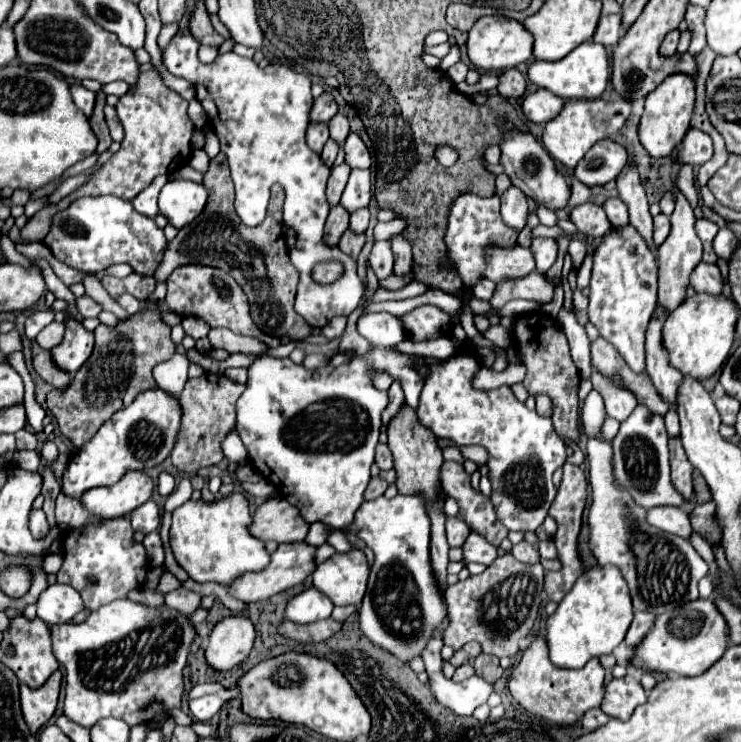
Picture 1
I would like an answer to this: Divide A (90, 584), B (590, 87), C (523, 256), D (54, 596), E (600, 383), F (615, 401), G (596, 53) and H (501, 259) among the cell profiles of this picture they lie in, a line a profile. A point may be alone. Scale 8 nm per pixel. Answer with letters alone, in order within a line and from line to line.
A
B G
C H
D
E F

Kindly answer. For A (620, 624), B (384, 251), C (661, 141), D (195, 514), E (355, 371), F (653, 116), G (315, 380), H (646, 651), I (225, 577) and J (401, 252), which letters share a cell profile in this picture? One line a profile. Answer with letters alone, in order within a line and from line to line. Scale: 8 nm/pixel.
A
B
C F
D I
E G
H
J

